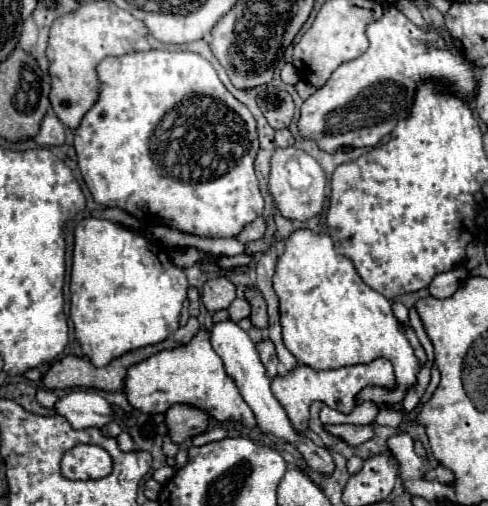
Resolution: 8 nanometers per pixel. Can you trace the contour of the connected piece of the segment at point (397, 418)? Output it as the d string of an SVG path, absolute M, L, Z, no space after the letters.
M382 409L382 411L376 415L374 423L378 423L378 425L390 425L390 427L398 427L402 419L404 419L404 417L402 417L398 411L394 411L394 409Z

